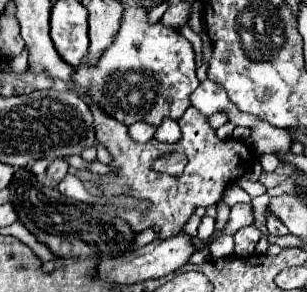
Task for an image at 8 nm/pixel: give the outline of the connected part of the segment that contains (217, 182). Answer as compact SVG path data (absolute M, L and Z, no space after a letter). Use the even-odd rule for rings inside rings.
M92 105L92 115L94 115L94 131L96 131L96 141L100 145L104 145L114 161L114 167L120 167L120 177L114 179L114 175L102 177L98 179L100 187L104 189L104 197L102 201L96 201L94 207L102 209L102 211L114 211L118 217L130 221L130 225L134 225L134 229L144 231L148 227L152 227L160 237L172 237L172 233L182 233L184 223L188 221L188 217L194 213L196 207L208 207L208 205L216 205L218 201L222 201L224 191L230 183L234 183L236 179L240 179L248 167L252 167L252 149L244 143L244 141L236 141L236 139L220 139L216 135L216 131L210 127L208 119L202 117L200 113L196 113L194 107L188 107L186 113L180 117L180 127L182 127L182 139L178 143L160 143L156 139L148 141L148 143L136 143L130 133L128 133L128 125L116 121L114 117L110 117L108 113L104 113L98 105ZM166 153L184 153L188 157L186 169L182 175L178 177L170 177L166 173L158 173L152 169L152 163L160 157L164 157ZM114 195L132 195L136 199L148 199L152 201L152 209L146 213L132 213L128 209L112 209L106 205L106 201Z

